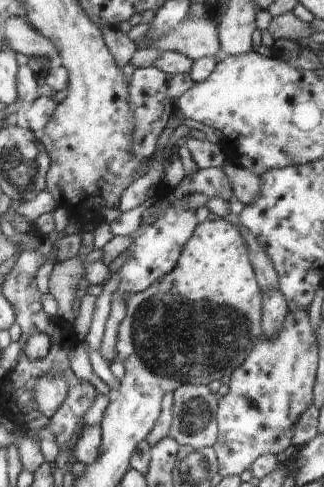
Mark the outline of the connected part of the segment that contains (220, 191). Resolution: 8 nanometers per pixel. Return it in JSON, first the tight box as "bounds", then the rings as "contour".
{"bounds":[172,168,233,200],"contour":[[[222,168],[197,170],[186,178],[172,191],[177,199],[188,195],[206,195],[209,198],[219,197],[227,200],[233,195],[232,185]]]}

